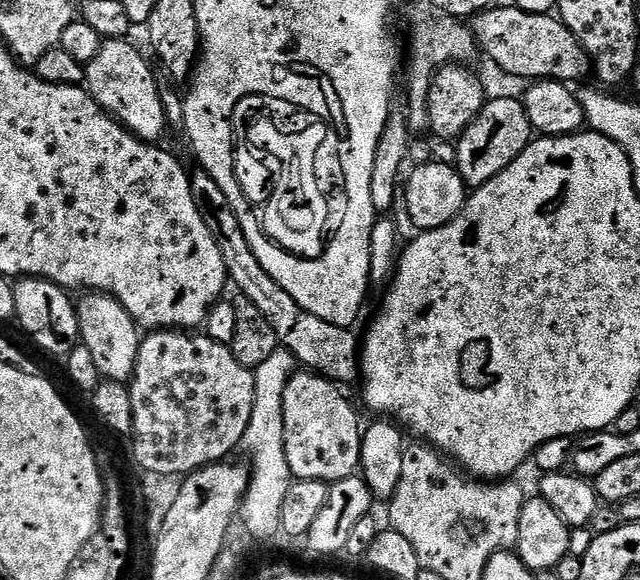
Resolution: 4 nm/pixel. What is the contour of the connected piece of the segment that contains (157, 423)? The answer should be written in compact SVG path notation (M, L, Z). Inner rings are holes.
M184 329L145 334L140 341L136 368L127 384L133 405L132 455L142 472L187 477L201 467L227 460L231 456L228 454L244 442L250 413L254 413L255 384L255 374L234 361L231 346L219 344L207 334L189 333Z

